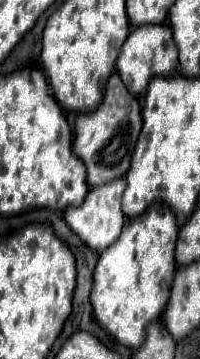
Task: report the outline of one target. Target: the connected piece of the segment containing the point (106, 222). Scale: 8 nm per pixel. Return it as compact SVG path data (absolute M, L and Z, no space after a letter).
M116 179L110 181L108 185L100 185L88 191L84 203L80 207L68 207L64 213L64 219L68 223L68 227L94 251L102 253L104 249L108 249L108 245L112 245L116 241L116 237L120 237L122 227L124 227L124 215L120 209L120 201L122 201L122 193L126 189L126 181L124 179Z

